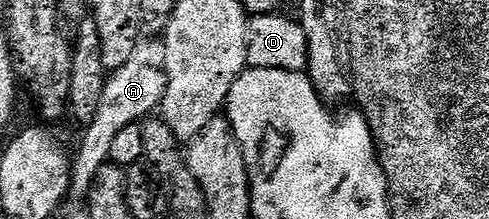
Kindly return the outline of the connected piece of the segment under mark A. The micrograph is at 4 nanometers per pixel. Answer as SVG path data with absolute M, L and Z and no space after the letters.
M161 40L145 41L138 41L137 47L131 52L131 58L108 75L99 110L94 119L84 127L85 135L81 138L81 147L78 148L77 155L73 154L71 158L73 194L88 195L95 172L99 172L99 168L109 162L111 143L120 130L149 118L160 107L166 88L165 43Z

